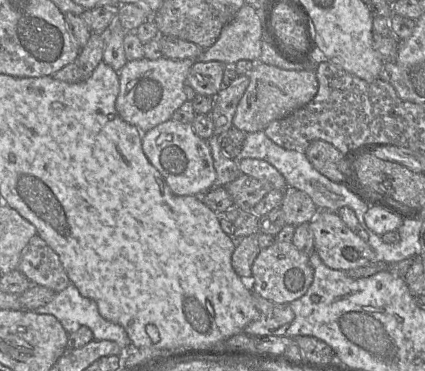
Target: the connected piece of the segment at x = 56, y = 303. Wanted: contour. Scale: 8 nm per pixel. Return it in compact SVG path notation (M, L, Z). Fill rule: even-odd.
M72 283L56 293L49 303L33 311L37 314L53 315L68 334L77 331L81 326L86 326L97 341L113 341L122 349L131 344L125 329L104 319L98 311L96 302L83 297Z

